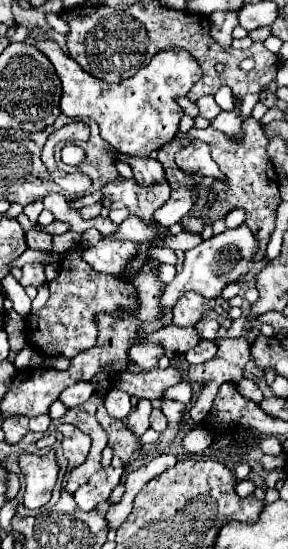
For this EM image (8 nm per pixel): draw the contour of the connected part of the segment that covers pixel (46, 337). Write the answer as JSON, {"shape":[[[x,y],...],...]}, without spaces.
{"shape":[[[73,244],[65,254],[63,262],[59,264],[59,276],[49,282],[51,296],[41,312],[31,314],[27,318],[27,328],[39,332],[39,352],[47,356],[65,356],[73,358],[75,354],[87,350],[97,340],[97,326],[95,314],[105,312],[113,314],[121,310],[133,314],[137,310],[137,290],[133,284],[123,282],[117,276],[95,272],[83,258],[83,244]]]}

